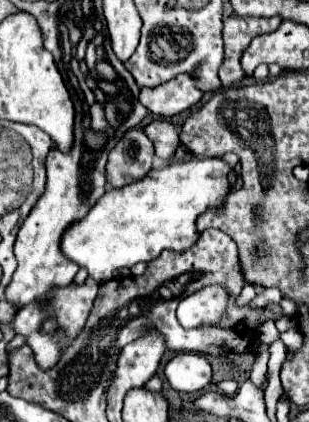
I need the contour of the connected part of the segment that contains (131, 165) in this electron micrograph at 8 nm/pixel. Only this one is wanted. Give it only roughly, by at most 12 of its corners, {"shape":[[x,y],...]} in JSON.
{"shape":[[131,129],[107,161],[111,187],[129,185],[153,167],[153,143]]}

